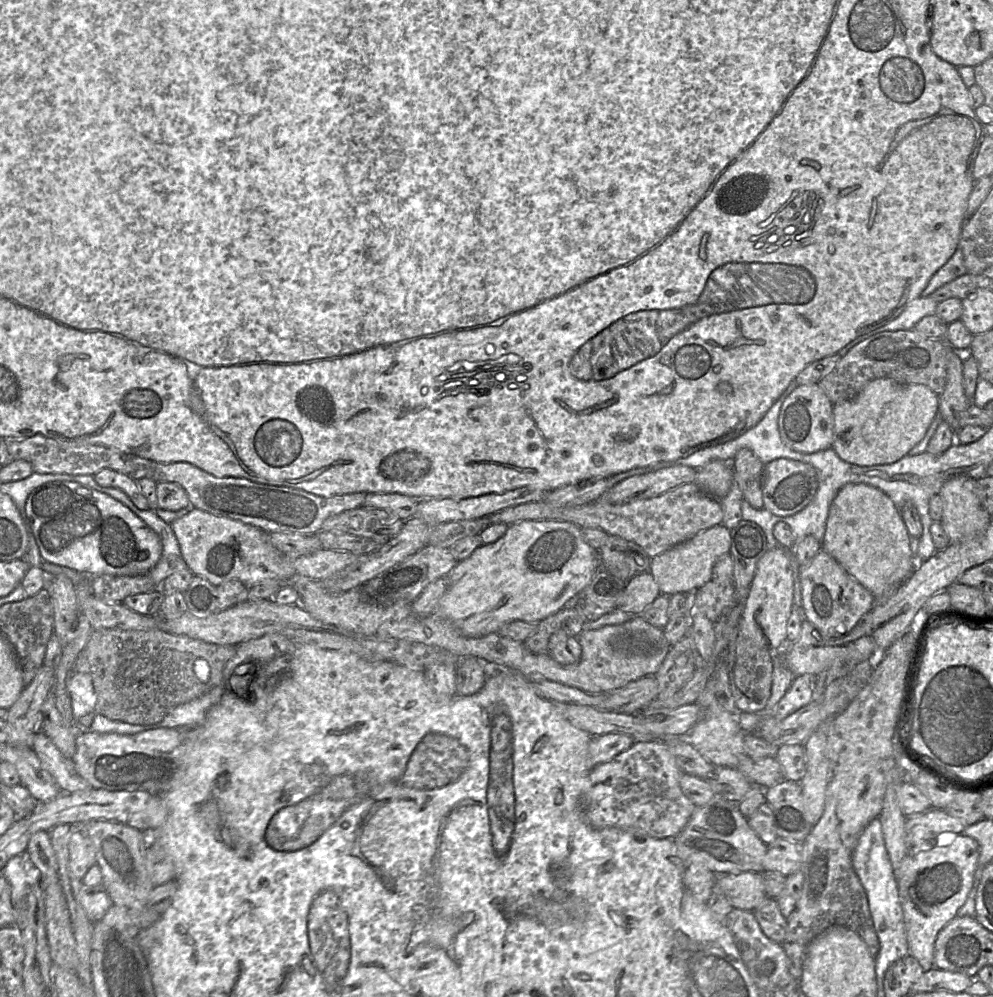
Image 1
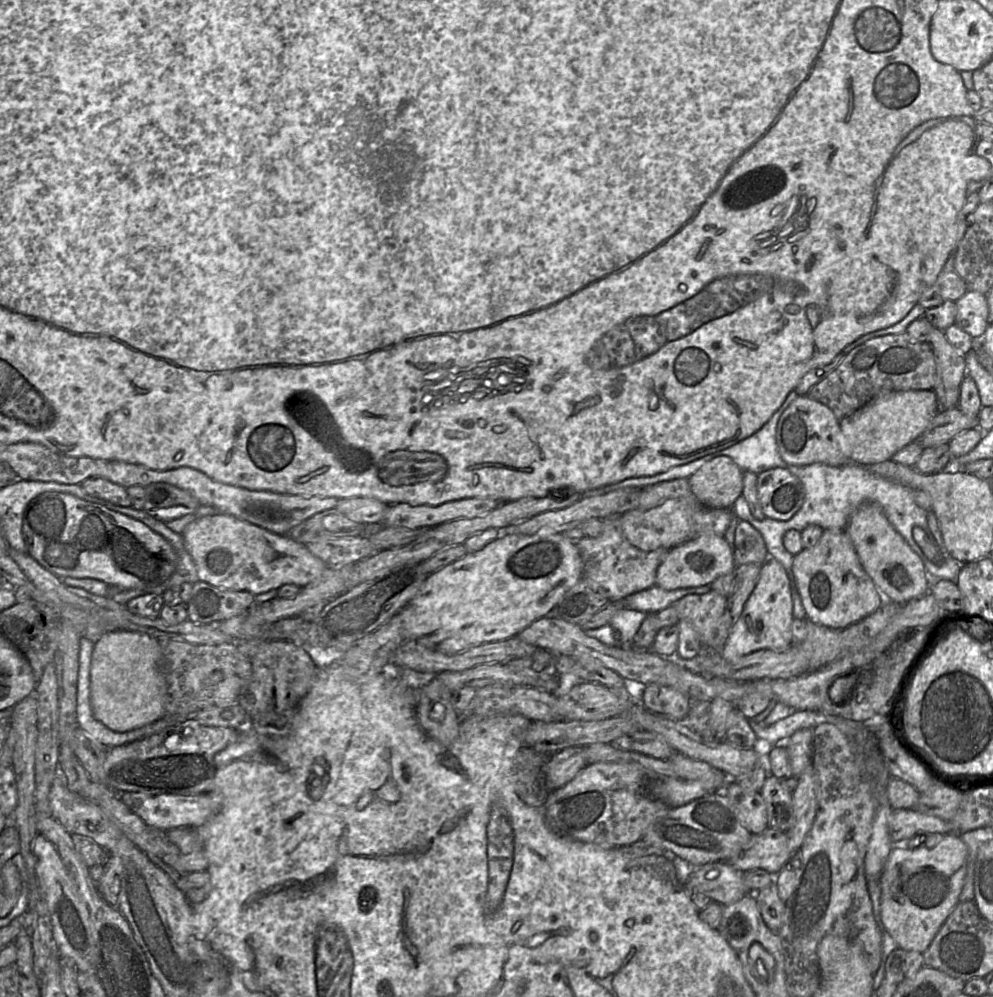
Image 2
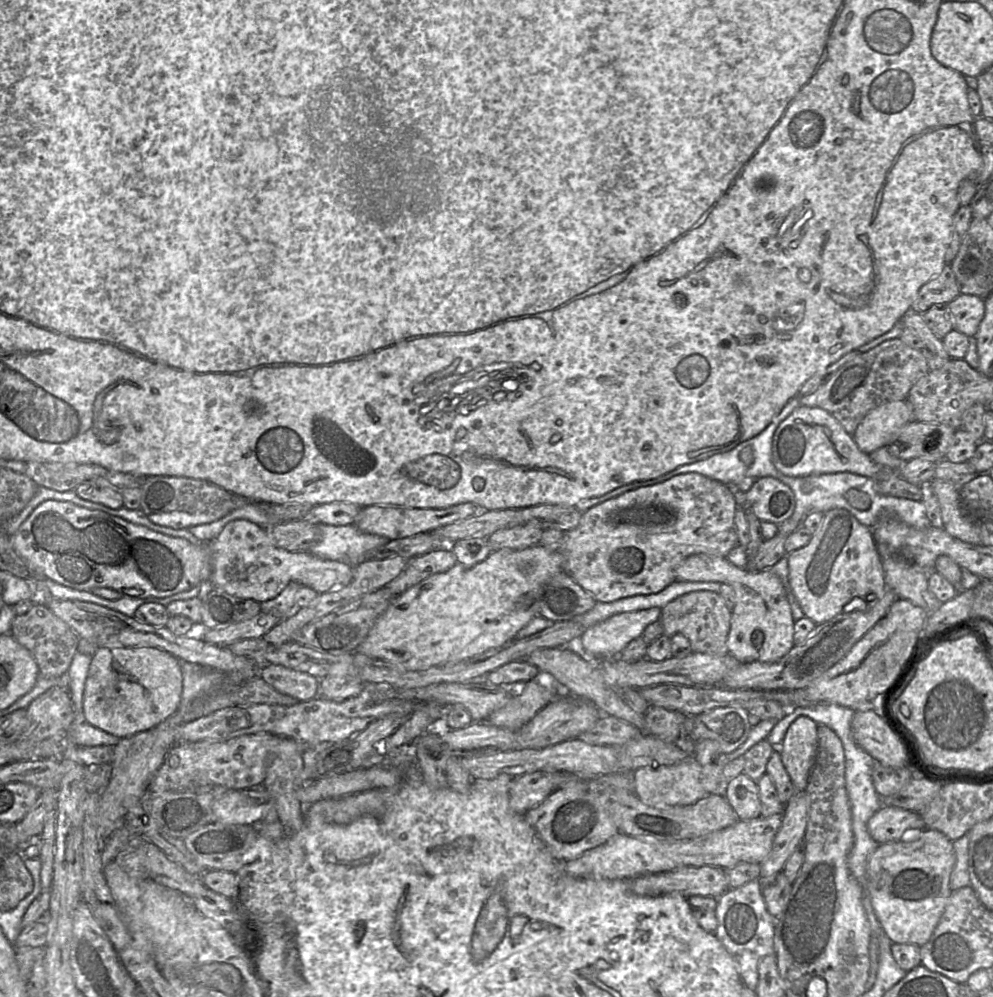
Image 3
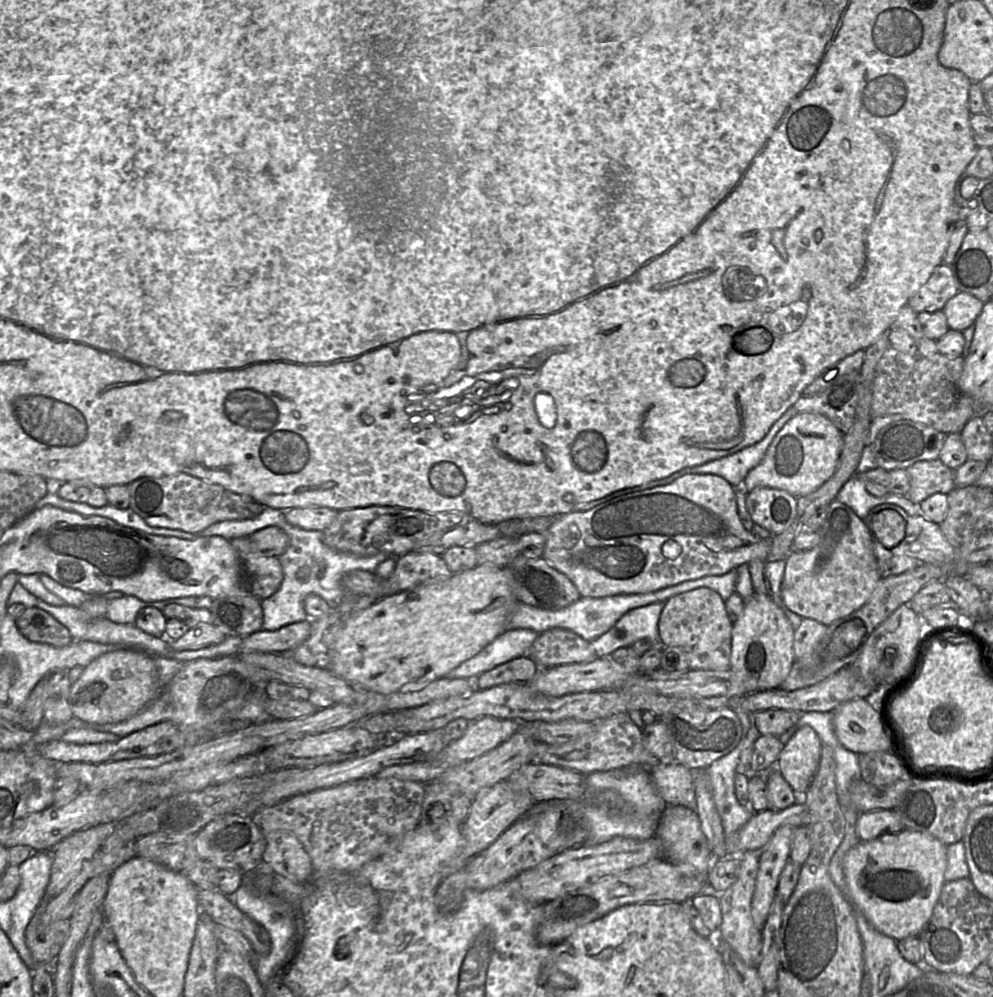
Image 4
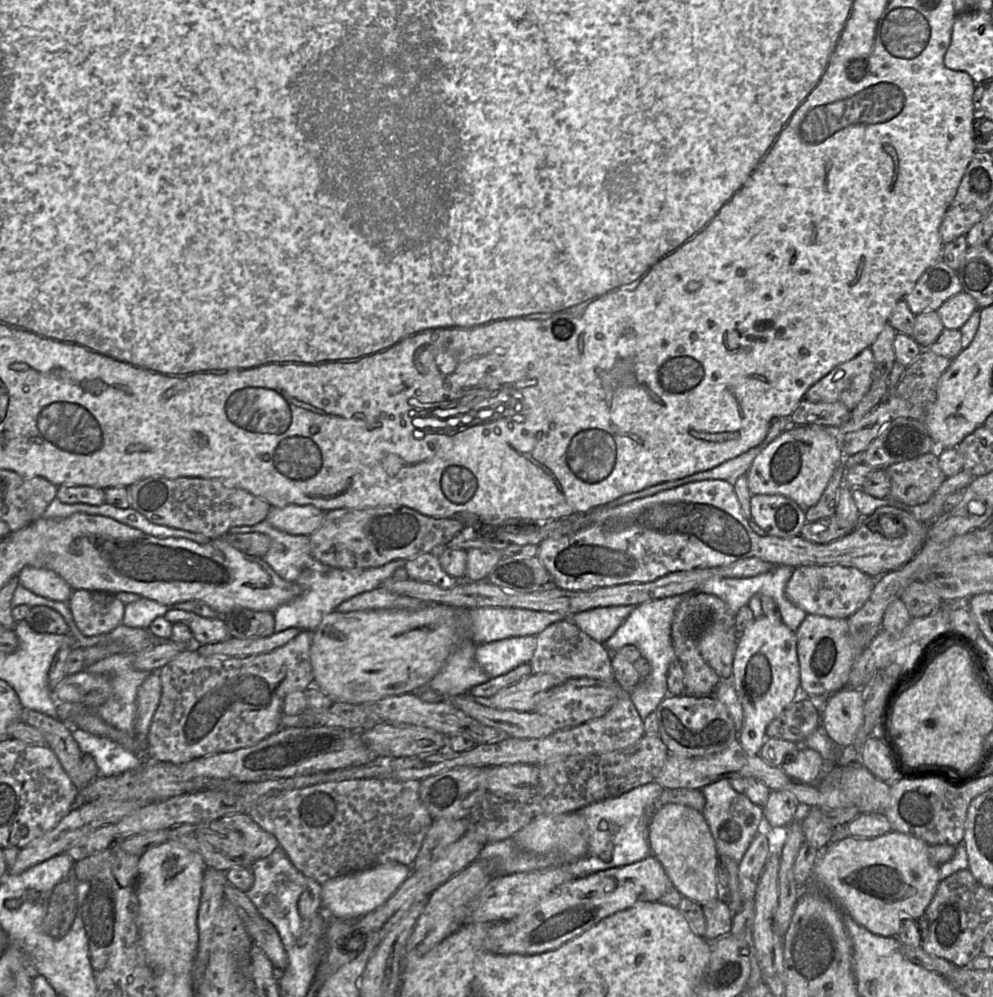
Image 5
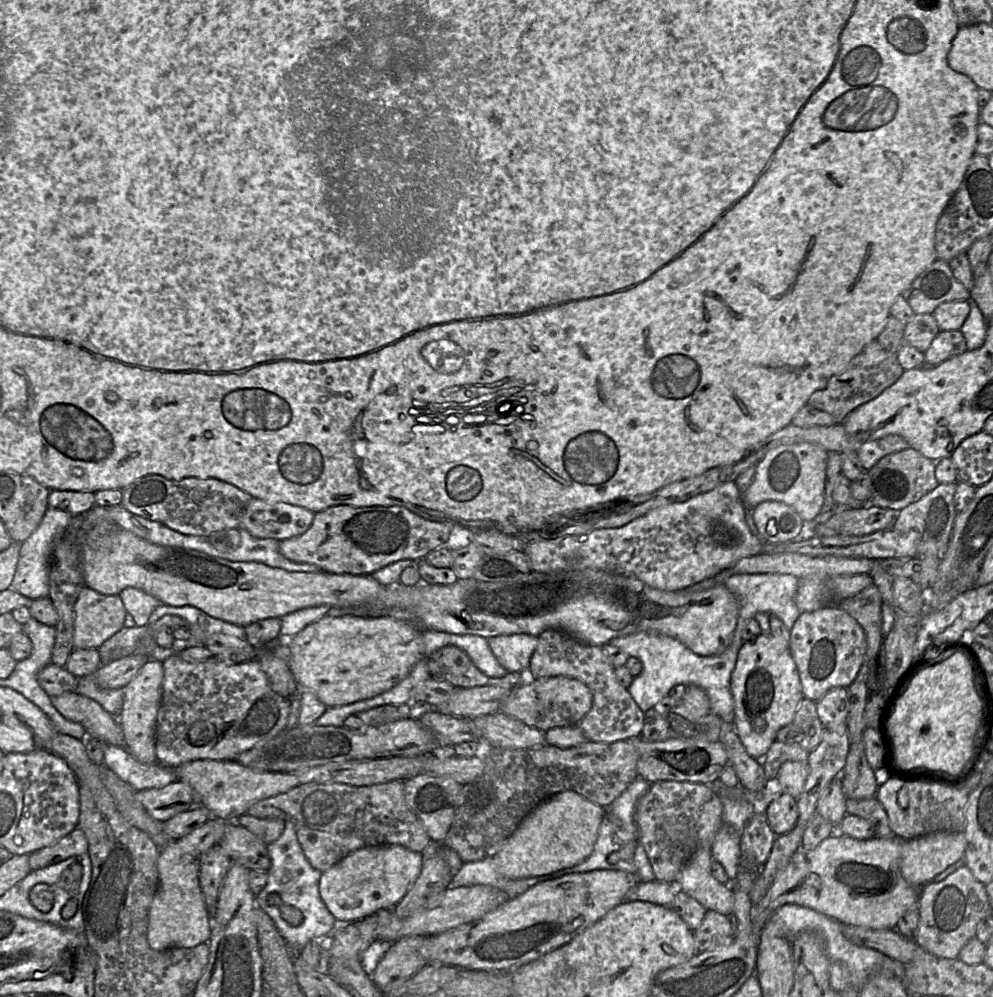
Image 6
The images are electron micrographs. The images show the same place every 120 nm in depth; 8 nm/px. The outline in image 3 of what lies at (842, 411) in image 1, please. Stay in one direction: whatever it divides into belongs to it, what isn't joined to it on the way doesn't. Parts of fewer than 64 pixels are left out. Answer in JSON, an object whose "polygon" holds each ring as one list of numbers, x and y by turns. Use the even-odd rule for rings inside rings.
{"polygon":[[907,400,887,402,871,410,864,417,853,438,862,452,870,454,886,447,911,421,914,421,913,410]]}

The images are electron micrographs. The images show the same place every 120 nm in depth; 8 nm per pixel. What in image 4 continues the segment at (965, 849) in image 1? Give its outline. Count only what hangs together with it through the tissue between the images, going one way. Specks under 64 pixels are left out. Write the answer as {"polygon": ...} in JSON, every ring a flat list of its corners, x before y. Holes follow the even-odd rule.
{"polygon":[[911,829,859,842,846,853,843,862,849,903,859,909,877,930,896,941,919,936,931,919,946,882,947,848,945,843,929,833]]}

